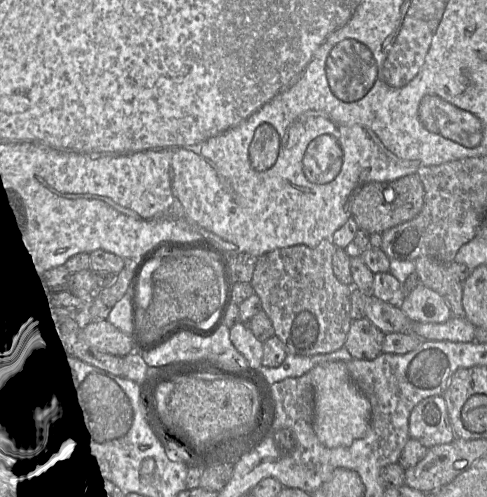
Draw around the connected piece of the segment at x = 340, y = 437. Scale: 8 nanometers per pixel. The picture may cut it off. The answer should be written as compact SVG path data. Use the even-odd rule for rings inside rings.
M346 362L321 363L309 372L314 388L313 429L319 441L328 448L347 447L363 438L371 419L369 400L352 382Z

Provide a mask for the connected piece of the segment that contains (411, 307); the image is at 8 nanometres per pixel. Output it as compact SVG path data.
M423 284L406 293L400 309L413 323L444 323L452 317L443 297Z

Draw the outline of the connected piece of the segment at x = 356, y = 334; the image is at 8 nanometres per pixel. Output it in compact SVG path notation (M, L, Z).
M366 317L352 321L345 348L353 359L374 360L382 351L385 334Z

